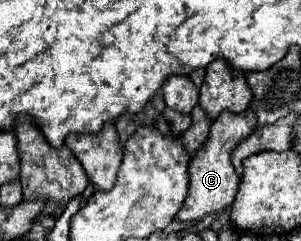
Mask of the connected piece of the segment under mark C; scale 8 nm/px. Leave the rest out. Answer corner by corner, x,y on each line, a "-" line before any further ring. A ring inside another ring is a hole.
222,112
210,126
208,140
202,144
202,148
196,152
196,156
190,160
190,188
188,196
184,200
184,206
176,214
176,220
180,222
198,222
208,214
216,214
224,208
228,208
234,202
234,196
238,192
240,178
234,172
234,166
230,162
230,152
234,146
246,138
254,130
254,112
242,112
242,114
232,114
232,112

